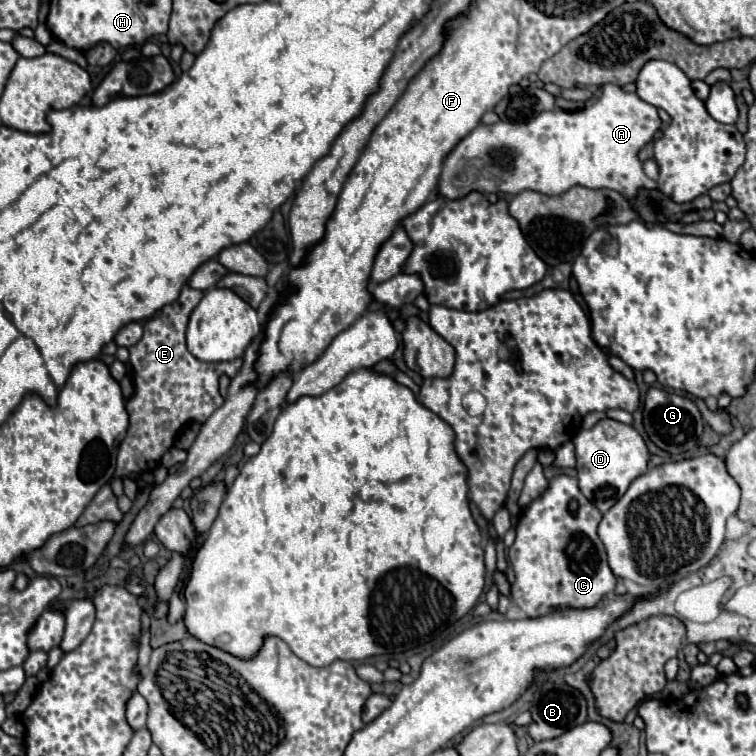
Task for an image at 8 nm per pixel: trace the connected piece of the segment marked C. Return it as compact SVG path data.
M556 475L548 489L534 499L524 511L516 525L516 541L508 549L508 559L512 563L516 581L512 585L512 601L528 615L528 617L544 617L552 611L562 609L590 609L596 607L606 595L610 595L616 587L616 577L608 567L604 545L598 537L598 523L602 513L588 501L578 489L576 477Z

